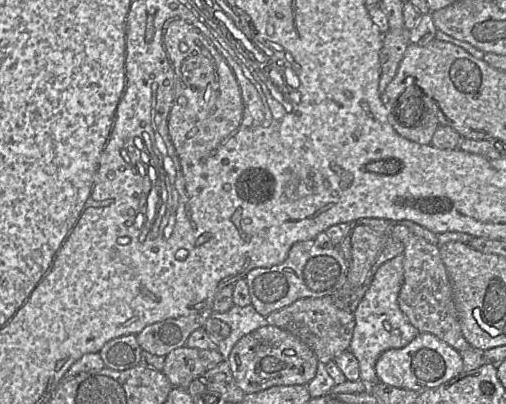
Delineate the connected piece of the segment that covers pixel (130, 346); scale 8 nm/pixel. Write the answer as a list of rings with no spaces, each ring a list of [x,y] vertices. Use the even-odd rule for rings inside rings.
[[[130,334],[106,342],[99,354],[104,362],[104,367],[122,371],[140,363],[142,350],[136,335]]]

